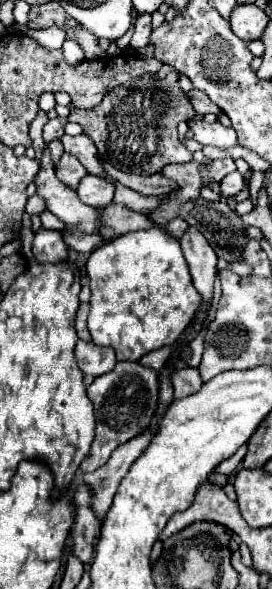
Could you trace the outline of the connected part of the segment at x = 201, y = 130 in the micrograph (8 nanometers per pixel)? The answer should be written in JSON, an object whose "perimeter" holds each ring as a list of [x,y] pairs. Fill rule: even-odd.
{"perimeter":[[[189,120],[189,130],[193,132],[193,138],[199,144],[209,144],[209,146],[217,146],[221,150],[229,150],[233,146],[237,146],[237,132],[233,128],[223,126],[219,120],[213,124],[207,122],[197,122],[197,120]]]}

